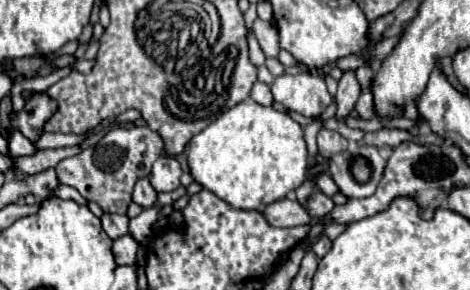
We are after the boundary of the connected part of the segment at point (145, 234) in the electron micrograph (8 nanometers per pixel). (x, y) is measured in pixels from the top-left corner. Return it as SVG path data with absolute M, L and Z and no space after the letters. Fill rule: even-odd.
M156 203L154 207L144 209L138 217L130 219L130 235L134 237L136 243L140 243L140 245L148 245L150 243L150 239L152 239L152 231L150 229L158 219L158 211L160 211L160 205Z

